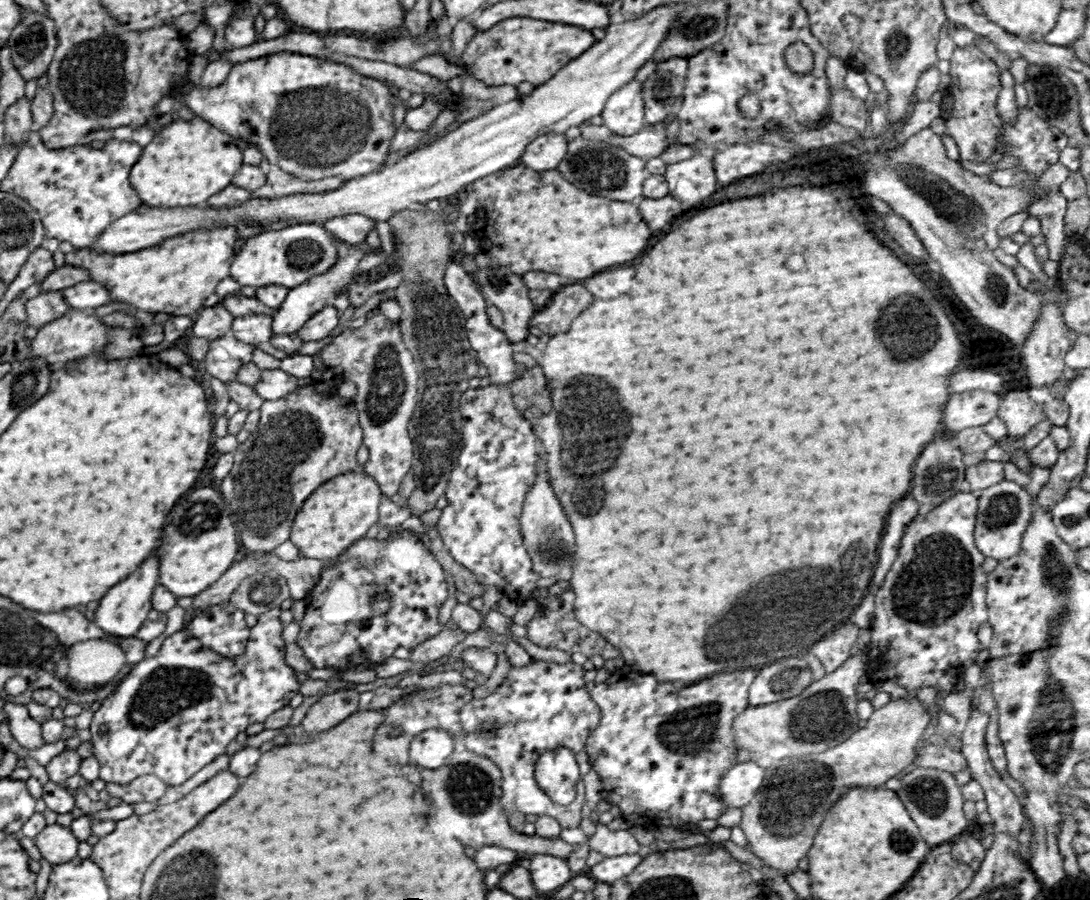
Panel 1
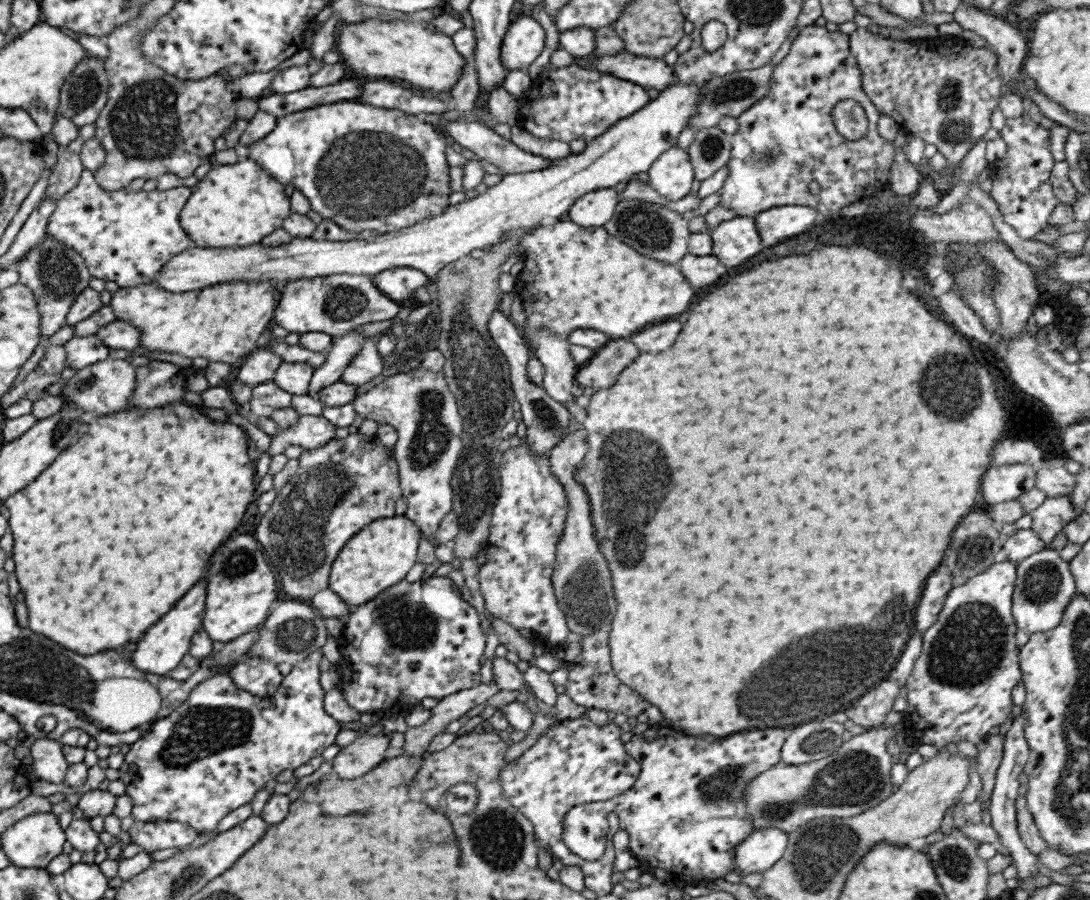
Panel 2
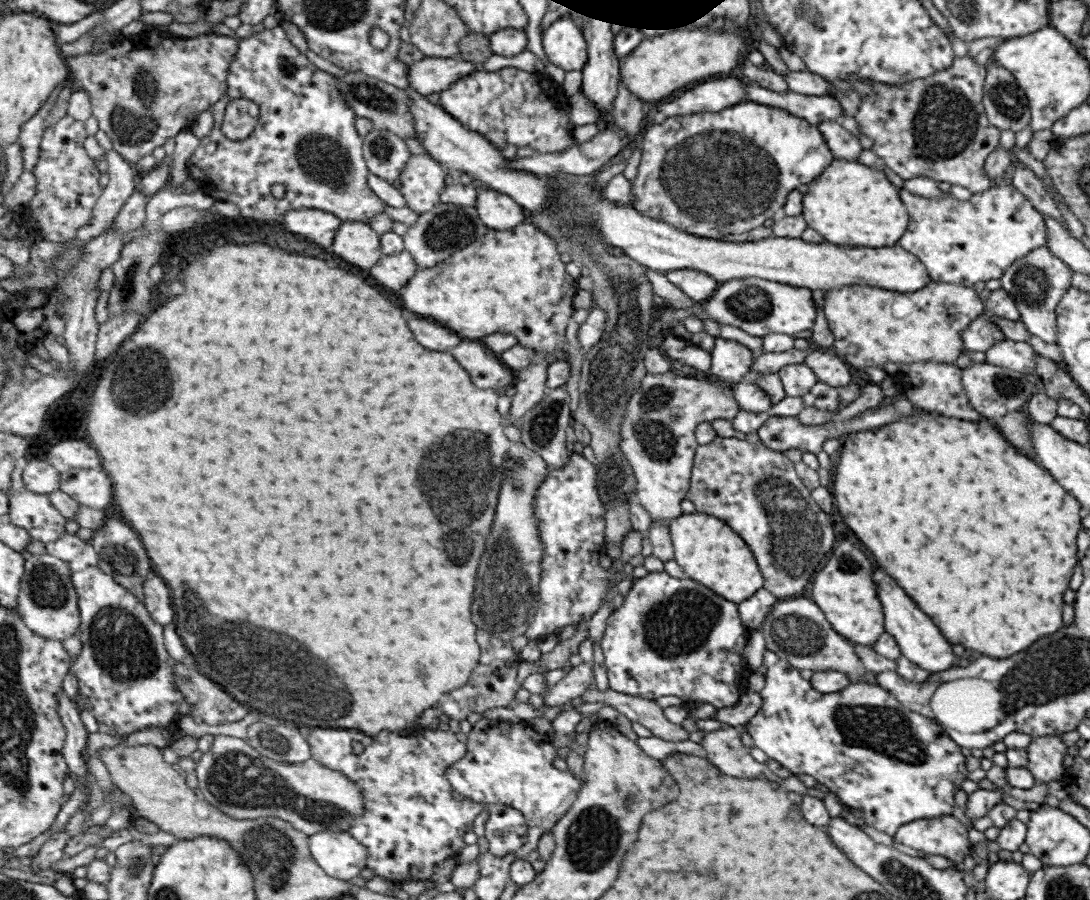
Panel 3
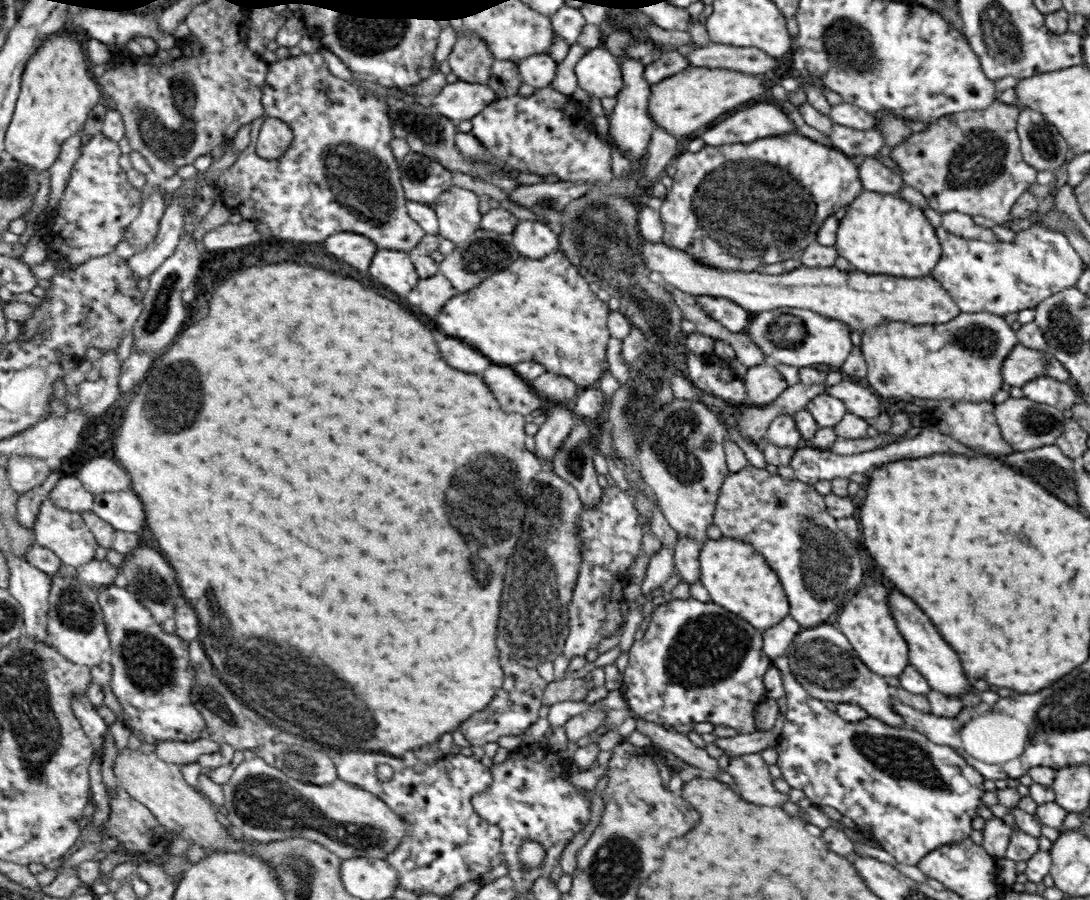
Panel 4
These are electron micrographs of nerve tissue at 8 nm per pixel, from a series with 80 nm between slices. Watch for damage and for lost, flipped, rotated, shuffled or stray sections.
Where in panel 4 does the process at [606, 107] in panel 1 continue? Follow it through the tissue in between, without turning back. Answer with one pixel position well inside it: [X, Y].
[459, 213]

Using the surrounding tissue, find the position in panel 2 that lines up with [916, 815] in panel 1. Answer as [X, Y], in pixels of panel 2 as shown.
[945, 880]

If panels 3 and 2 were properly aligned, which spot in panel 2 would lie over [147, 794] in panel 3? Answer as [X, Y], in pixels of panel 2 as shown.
[942, 794]

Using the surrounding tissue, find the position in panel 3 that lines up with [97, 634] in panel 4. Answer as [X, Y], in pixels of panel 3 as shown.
[71, 616]

